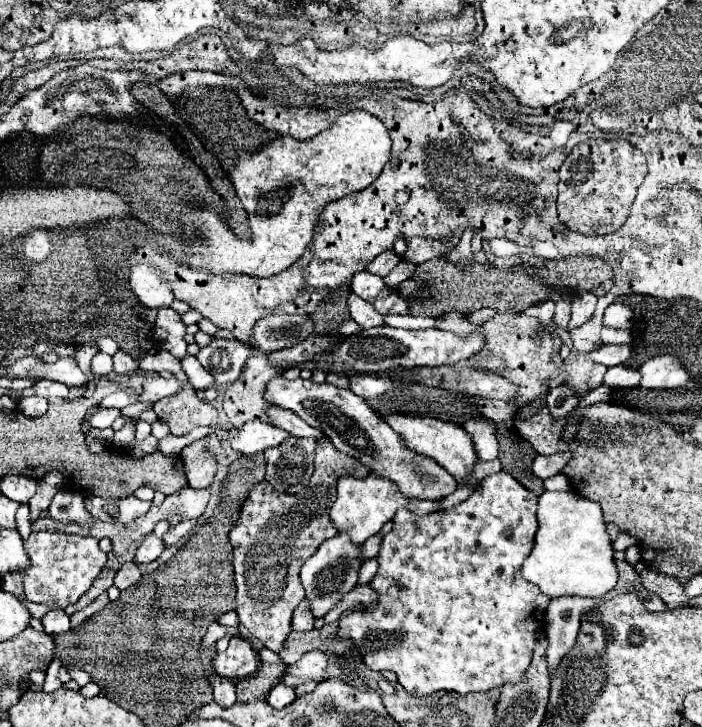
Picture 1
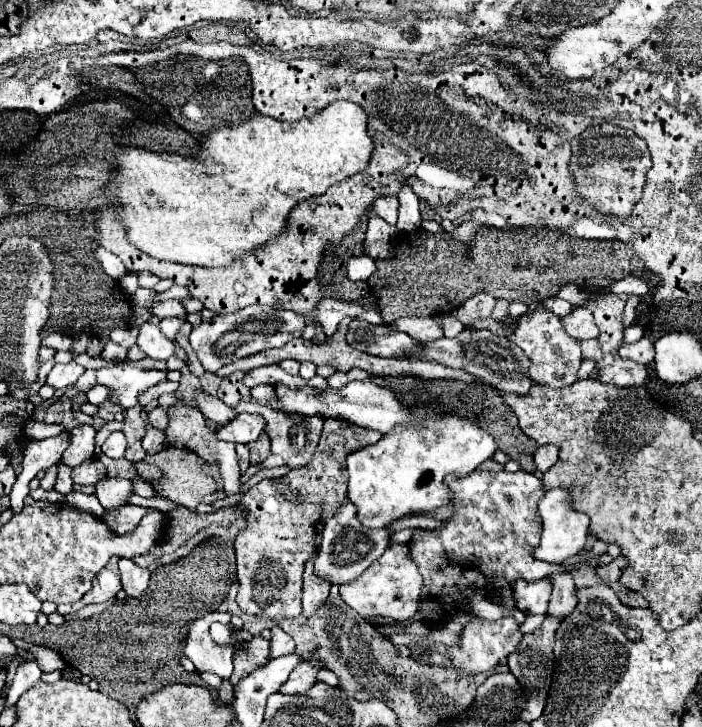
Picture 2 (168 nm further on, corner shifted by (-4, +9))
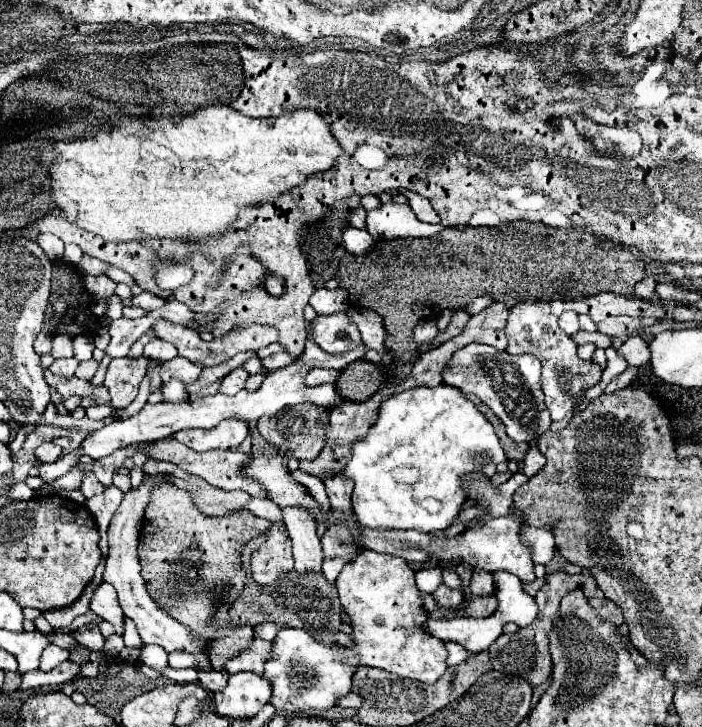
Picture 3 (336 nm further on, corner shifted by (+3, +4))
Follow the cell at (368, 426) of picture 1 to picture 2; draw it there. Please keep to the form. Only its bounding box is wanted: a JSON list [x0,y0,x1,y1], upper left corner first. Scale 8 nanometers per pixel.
[244,364,328,388]

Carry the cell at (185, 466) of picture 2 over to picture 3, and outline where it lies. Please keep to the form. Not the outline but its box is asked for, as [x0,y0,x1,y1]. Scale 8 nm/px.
[169,475,251,517]

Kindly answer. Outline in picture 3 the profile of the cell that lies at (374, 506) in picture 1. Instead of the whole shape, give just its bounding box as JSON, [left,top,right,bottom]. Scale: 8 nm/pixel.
[345,385,505,533]

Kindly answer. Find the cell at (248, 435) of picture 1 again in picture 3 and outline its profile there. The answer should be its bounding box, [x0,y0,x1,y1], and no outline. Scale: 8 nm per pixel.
[175,419,249,451]

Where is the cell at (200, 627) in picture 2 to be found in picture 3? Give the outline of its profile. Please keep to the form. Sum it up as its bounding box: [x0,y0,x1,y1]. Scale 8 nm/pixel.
[103,475,213,671]

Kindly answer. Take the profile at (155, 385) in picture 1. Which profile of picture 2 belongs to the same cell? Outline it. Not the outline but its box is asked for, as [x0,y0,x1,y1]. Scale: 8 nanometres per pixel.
[96,358,166,408]

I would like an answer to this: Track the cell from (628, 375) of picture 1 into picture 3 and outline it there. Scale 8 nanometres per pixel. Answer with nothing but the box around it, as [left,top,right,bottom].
[617,335,649,367]

